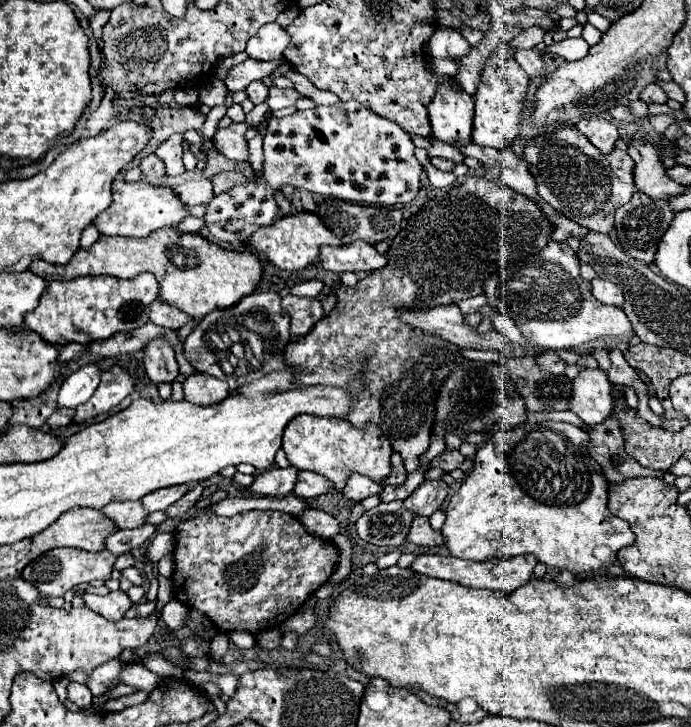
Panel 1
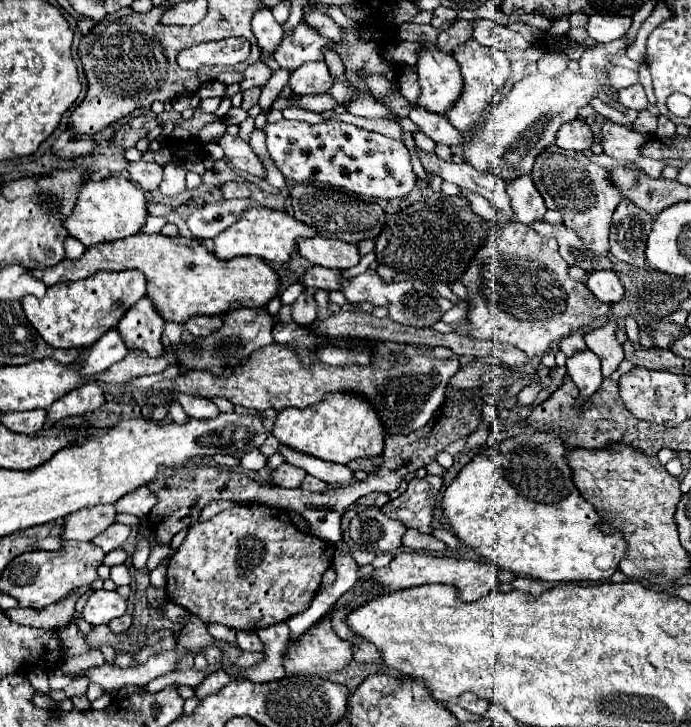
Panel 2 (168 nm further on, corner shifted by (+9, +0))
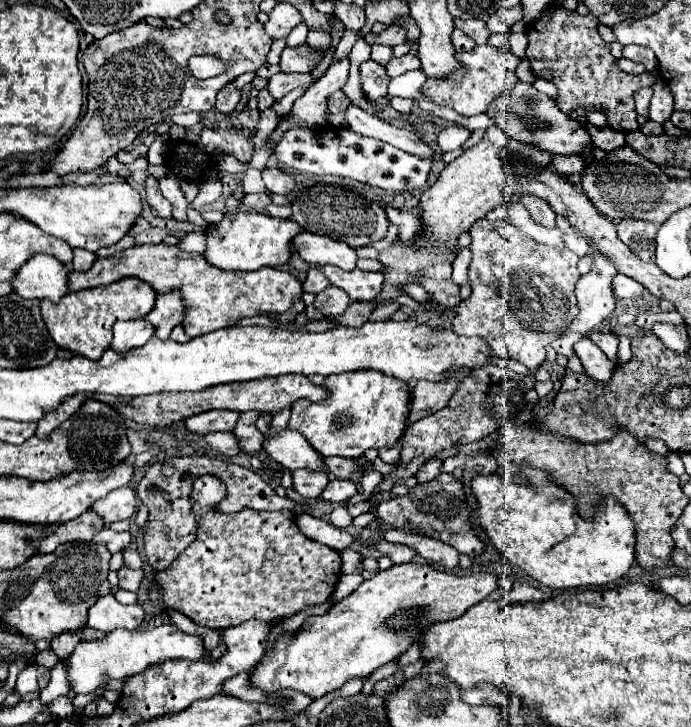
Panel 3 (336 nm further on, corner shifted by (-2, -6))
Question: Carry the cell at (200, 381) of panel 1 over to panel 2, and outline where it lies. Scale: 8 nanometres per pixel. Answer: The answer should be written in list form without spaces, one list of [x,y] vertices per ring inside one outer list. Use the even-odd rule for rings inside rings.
[[[177,394],[175,400],[183,406],[187,416],[191,418],[213,418],[219,414],[217,406],[209,398],[201,398],[193,394]]]

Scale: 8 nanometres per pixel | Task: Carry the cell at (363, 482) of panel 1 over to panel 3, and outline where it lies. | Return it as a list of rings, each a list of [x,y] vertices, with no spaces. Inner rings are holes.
[[[270,424],[268,438],[264,438],[262,448],[268,452],[268,456],[276,464],[280,464],[282,468],[288,468],[290,472],[298,468],[326,472],[322,456],[316,454],[316,450],[312,450],[312,446],[308,446],[308,442],[296,430],[290,430],[290,428],[278,430]]]

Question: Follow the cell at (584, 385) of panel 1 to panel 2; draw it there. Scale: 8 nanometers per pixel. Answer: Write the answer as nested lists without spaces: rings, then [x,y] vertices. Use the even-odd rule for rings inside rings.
[[[589,350],[577,352],[567,360],[565,368],[567,368],[567,374],[571,376],[571,380],[575,382],[581,400],[587,402],[597,392],[597,388],[601,386],[601,380],[603,380],[601,364],[599,364],[597,356],[593,356],[593,352],[589,352]]]

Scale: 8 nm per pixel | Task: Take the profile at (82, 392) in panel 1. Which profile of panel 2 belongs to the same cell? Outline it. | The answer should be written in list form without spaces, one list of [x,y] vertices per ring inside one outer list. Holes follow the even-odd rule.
[[[117,330],[105,332],[105,336],[101,336],[101,340],[97,340],[89,348],[89,352],[91,354],[87,354],[83,368],[81,368],[81,378],[101,374],[107,368],[111,368],[115,362],[119,362],[127,356],[127,348],[125,348],[125,344],[121,344],[121,336]]]

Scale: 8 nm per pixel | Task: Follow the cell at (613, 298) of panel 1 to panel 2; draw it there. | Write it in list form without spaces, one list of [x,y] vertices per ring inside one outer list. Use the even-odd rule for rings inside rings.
[[[605,270],[593,272],[593,274],[589,274],[589,280],[585,284],[605,304],[619,302],[623,298],[623,292],[625,292],[625,288],[615,272],[605,272]]]

